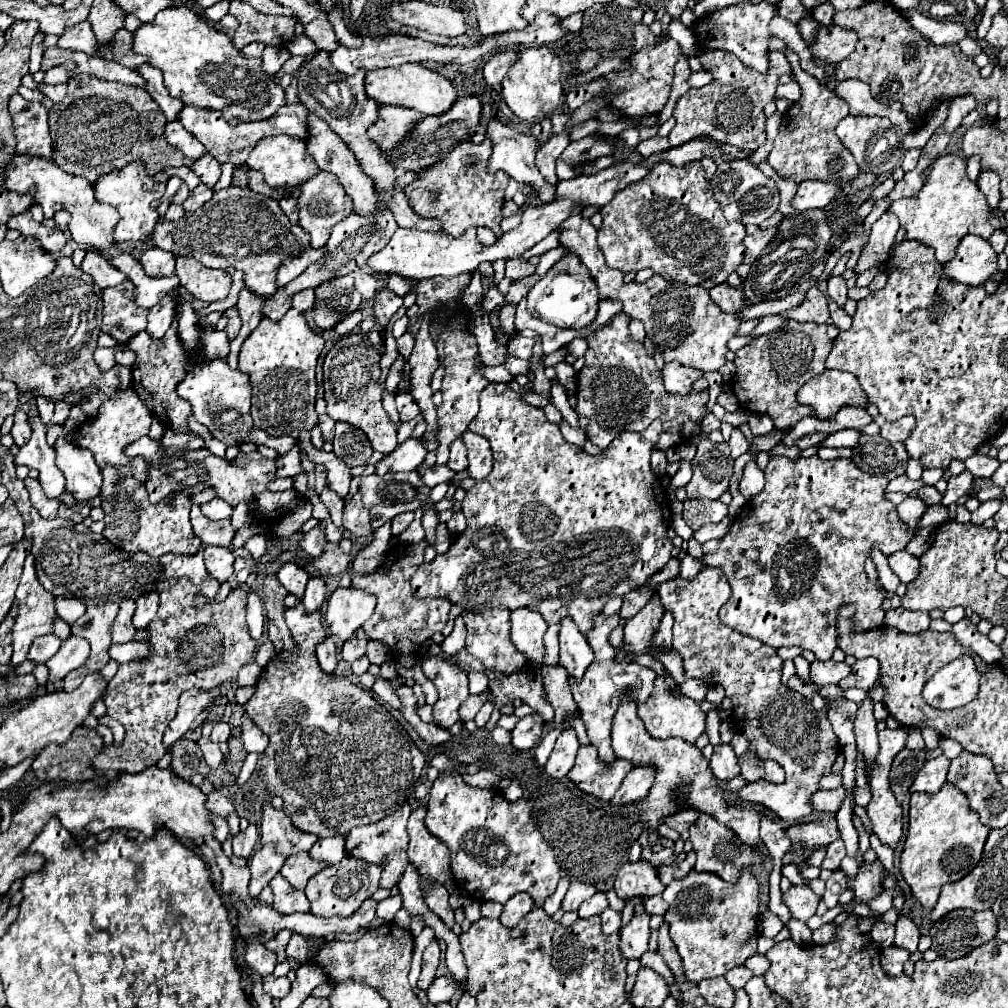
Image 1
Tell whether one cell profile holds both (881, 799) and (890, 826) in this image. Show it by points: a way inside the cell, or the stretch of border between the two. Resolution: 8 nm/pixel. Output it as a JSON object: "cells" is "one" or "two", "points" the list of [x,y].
{"cells":"one","points":[[880,813]]}

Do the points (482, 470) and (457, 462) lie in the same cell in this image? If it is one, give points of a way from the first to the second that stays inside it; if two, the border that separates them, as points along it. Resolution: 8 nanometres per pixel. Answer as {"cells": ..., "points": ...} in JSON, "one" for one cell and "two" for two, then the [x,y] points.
{"cells":"two","points":[[461,438],[462,443],[466,446],[466,457],[468,460],[467,469]]}

